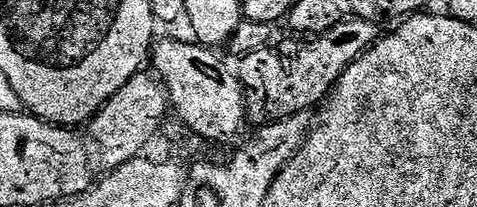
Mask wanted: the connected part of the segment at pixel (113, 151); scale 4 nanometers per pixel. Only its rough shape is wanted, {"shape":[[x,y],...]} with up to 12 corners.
{"shape":[[139,72],[91,119],[92,140],[116,169],[159,133],[161,85]]}

